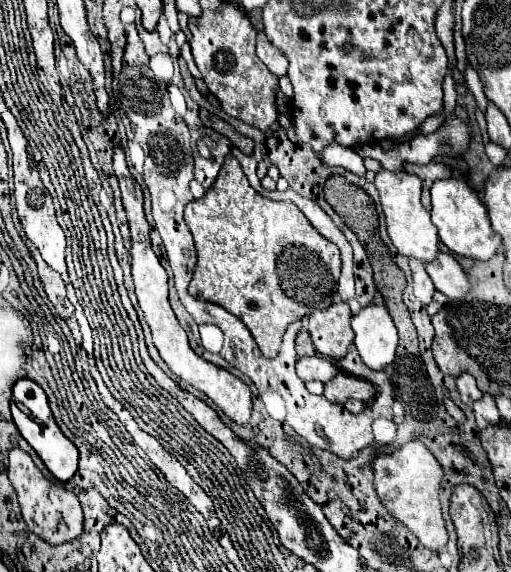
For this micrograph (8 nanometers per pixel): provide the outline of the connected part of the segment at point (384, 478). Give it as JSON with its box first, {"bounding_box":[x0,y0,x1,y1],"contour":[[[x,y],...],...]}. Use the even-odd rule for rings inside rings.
{"bounding_box":[373,441,449,551],"contour":[[[409,441],[401,449],[391,455],[381,455],[373,461],[375,471],[375,489],[383,499],[385,507],[399,519],[417,539],[431,551],[439,551],[447,545],[449,535],[445,527],[445,519],[441,513],[441,479],[443,471],[437,463],[435,455],[421,441]]]}

